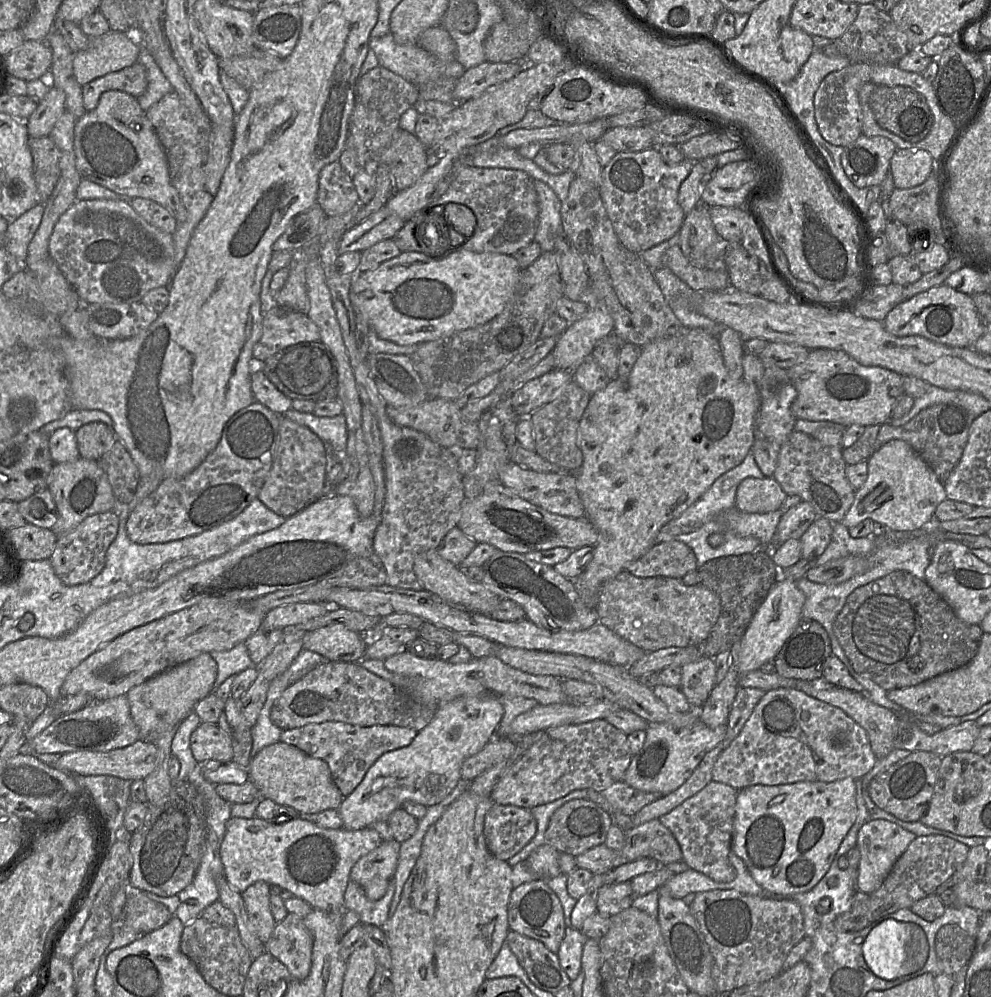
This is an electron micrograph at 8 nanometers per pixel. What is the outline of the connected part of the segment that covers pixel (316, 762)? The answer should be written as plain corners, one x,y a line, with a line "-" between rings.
280,741
264,747
251,759
249,775
260,797
292,807
301,813
318,814
325,810
337,810
344,799
325,761

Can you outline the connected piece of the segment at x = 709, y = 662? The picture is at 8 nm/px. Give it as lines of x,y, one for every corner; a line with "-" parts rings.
702,656
681,667
679,689
693,709
699,709
716,685
716,665
711,657

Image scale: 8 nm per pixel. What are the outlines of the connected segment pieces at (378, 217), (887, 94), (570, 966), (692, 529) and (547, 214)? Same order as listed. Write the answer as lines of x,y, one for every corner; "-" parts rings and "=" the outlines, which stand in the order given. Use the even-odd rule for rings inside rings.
383,206
366,220
342,234
338,253
341,255
349,251
362,252
382,240
393,239
405,222
=
875,86
870,107
879,126
911,143
922,141
933,125
933,114
925,97
908,86
=
566,927
557,956
562,969
571,981
575,980
580,971
582,971
581,959
583,947
587,939
581,930
=
752,452
745,457
741,464
717,478
710,488
679,517
665,524
658,532
655,543
668,541
685,543
693,550
698,567
715,558
751,553
760,549
761,542
757,538
741,537
727,523
727,512
736,507
737,488
746,478
765,478
756,464
-
714,533
724,536
724,542
718,547
712,547
708,542
708,538
=
534,180
534,186
539,207
534,241
540,245
542,252
552,252
556,238
563,232
560,215
562,202
546,183

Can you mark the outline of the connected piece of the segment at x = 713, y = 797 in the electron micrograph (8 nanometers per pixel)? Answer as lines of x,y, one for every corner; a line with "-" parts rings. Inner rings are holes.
711,781
697,794
658,819
676,838
687,866
717,882
732,881
735,877
728,855
732,849
737,792
727,784

